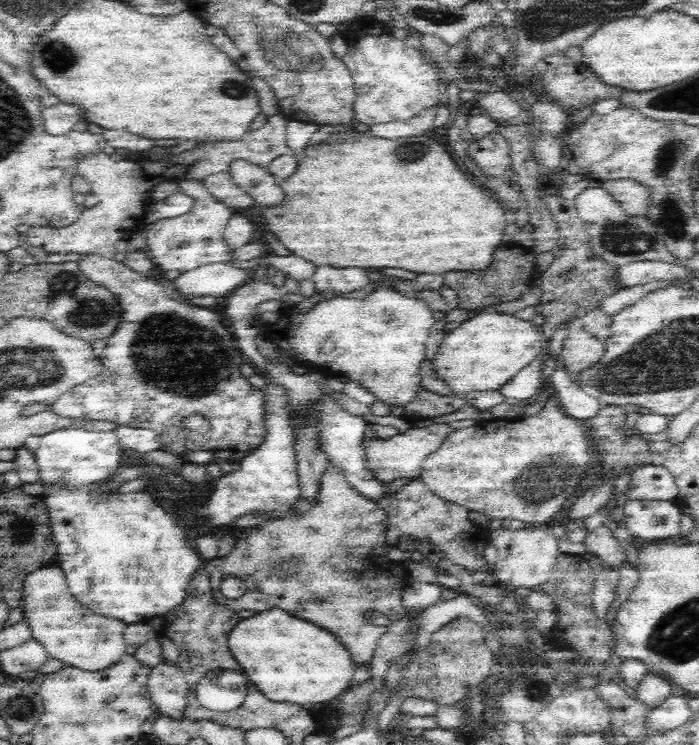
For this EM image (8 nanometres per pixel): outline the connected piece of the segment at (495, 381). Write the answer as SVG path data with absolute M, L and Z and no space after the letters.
M482 311L448 332L431 360L436 374L452 388L454 396L499 390L532 360L545 354L540 327L517 314Z

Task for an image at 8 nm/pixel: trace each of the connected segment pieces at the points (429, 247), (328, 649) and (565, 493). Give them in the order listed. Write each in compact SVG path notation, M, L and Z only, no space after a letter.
M316 125L316 132L312 135L308 146L304 150L304 158L298 164L296 172L285 178L280 183L280 189L284 192L284 202L280 206L264 207L262 216L266 218L266 224L272 234L280 240L280 244L290 250L296 256L302 256L314 266L331 266L336 268L404 268L418 274L446 274L452 271L480 272L490 266L494 251L502 246L504 227L507 225L504 213L505 205L492 193L482 192L481 186L474 186L466 174L458 170L452 156L446 151L444 145L439 144L440 138L446 136L446 127L432 127L430 132L422 136L397 138L376 138L368 132L354 131L347 126Z
M280 608L238 621L228 633L229 651L244 676L272 702L308 707L330 702L347 686L355 672L351 655L322 628L290 616Z
M558 395L551 396L546 405L538 414L530 416L529 418L520 419L493 419L491 421L479 421L471 428L462 428L458 431L452 431L446 437L442 446L430 454L426 460L424 460L421 474L418 478L424 481L424 484L431 490L432 493L436 493L438 497L443 498L445 501L452 501L452 503L458 503L460 506L464 506L468 510L476 510L483 512L486 516L492 519L513 519L519 522L525 523L527 526L546 526L550 518L564 506L564 502L580 488L581 485L585 485L587 482L586 476L596 471L599 466L599 455L595 450L595 446L592 443L592 439L589 437L584 422L577 419L569 418L559 404Z

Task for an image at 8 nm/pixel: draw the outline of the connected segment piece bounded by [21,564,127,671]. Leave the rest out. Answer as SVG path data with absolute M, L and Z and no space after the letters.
M54 564L56 568L42 568L36 570L32 574L28 574L26 580L23 582L22 600L24 600L24 616L26 622L32 629L32 639L40 642L46 650L48 650L49 658L54 658L64 662L64 665L78 668L79 670L98 671L109 668L112 664L116 664L126 652L125 640L123 639L123 632L127 624L125 622L118 622L114 618L102 618L92 614L90 610L86 610L86 606L82 606L70 592L68 592L68 585L64 580L65 575L62 576L61 568Z

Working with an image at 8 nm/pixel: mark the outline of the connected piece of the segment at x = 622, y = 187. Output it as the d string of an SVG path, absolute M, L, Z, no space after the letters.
M631 178L601 182L602 187L619 202L628 216L645 215L650 202L650 186L642 186Z

